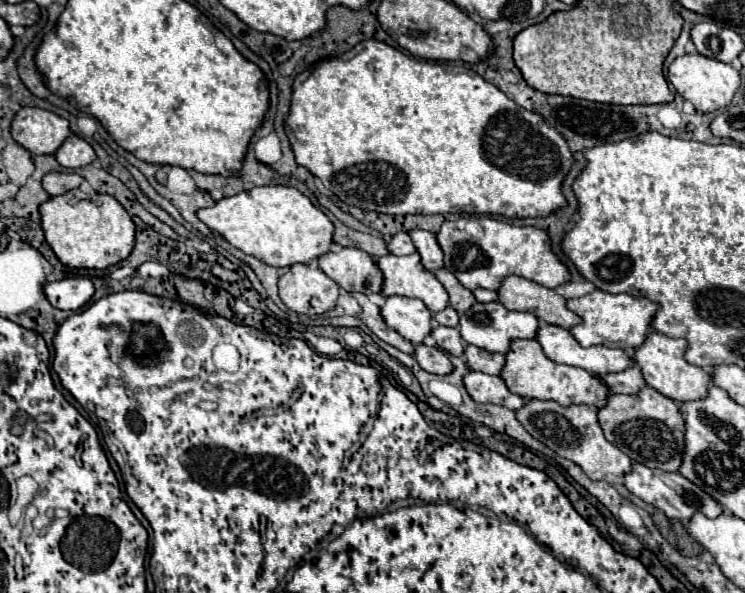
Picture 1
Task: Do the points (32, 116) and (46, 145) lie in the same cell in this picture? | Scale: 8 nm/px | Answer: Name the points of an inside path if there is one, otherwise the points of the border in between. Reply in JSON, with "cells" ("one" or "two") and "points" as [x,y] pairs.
{"cells":"one","points":[[48,127]]}

